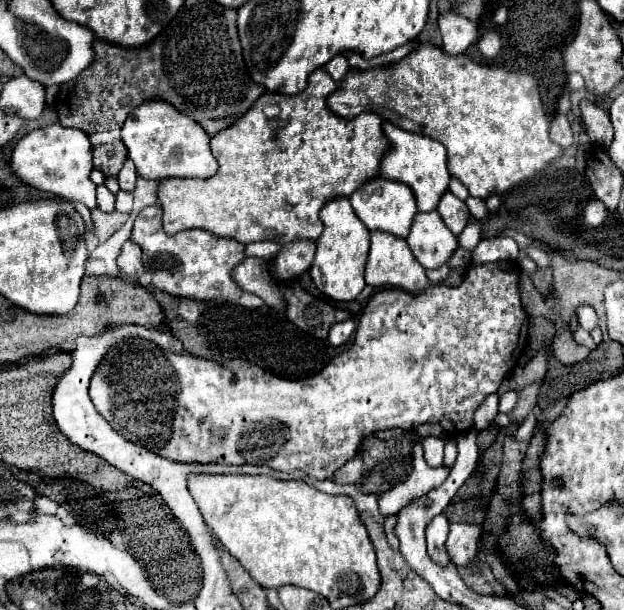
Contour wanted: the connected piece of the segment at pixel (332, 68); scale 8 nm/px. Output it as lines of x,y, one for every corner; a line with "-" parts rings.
337,55
329,63
325,63
321,69
327,71
333,77
333,81
341,81
345,77
345,73
349,71
349,63
347,63
347,59
343,55

